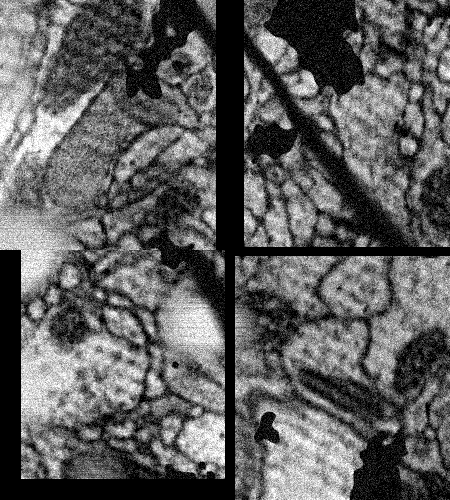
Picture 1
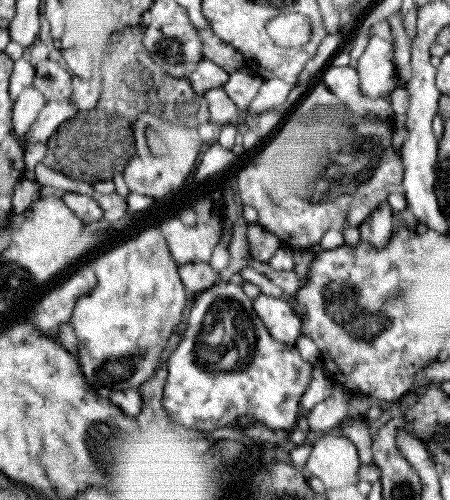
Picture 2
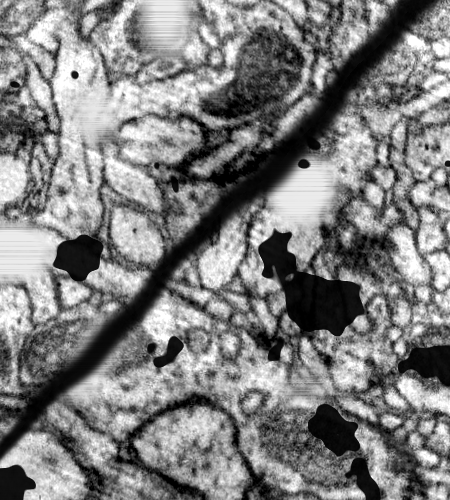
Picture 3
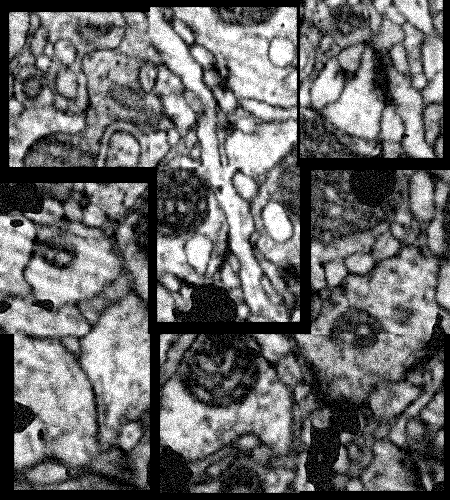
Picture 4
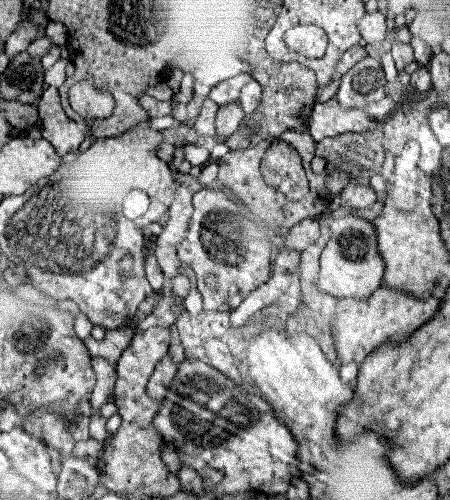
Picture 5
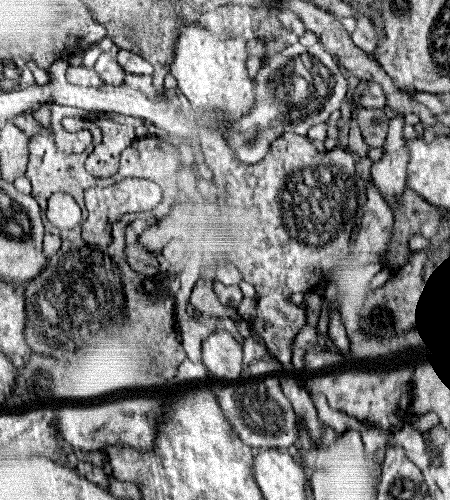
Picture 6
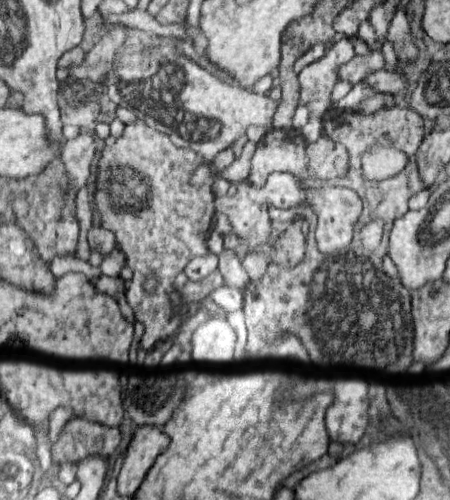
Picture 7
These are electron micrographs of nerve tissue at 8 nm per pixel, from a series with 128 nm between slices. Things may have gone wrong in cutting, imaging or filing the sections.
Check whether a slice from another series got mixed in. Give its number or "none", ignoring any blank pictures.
3

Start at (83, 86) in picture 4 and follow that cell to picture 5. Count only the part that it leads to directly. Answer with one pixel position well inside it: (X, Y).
(334, 9)

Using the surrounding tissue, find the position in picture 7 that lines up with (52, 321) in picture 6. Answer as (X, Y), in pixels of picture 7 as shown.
(377, 332)

